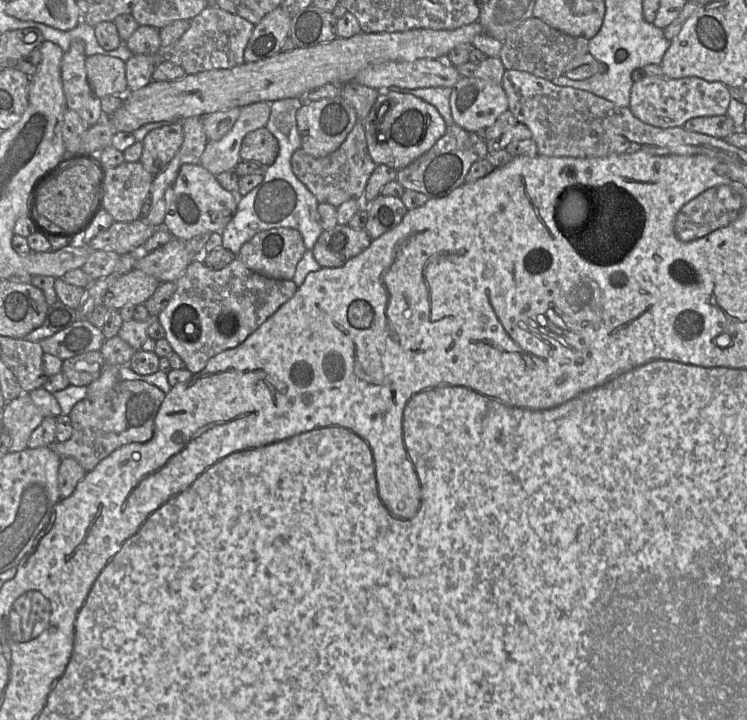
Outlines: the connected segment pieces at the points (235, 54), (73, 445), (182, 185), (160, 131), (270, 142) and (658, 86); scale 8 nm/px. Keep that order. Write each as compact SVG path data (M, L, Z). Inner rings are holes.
M209 5L191 19L189 29L175 43L160 48L158 55L164 61L181 66L186 74L214 69L227 69L244 63L244 50L255 25L244 18Z
M121 380L106 395L96 399L87 398L79 401L72 408L71 419L73 434L65 442L55 442L50 447L62 459L71 457L76 459L86 473L92 471L100 461L109 456L121 446L131 443L148 442L155 431L155 420L166 394L155 385L142 380Z
M198 164L181 166L177 179L166 193L164 227L176 238L190 240L204 232L219 232L235 215L238 204L236 192L224 189L215 175Z
M173 121L151 130L143 140L140 162L153 176L162 172L183 142L182 121Z
M261 127L249 132L243 138L240 159L254 161L268 167L274 163L278 153L278 140L266 127Z
M645 76L633 82L629 109L640 121L659 128L683 127L690 119L726 115L731 100L729 88L720 82L708 82L698 77L670 79Z

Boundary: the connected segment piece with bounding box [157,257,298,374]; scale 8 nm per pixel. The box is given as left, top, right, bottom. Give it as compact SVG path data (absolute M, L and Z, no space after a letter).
M237 257L221 270L211 270L205 266L201 258L196 258L175 281L175 285L175 293L157 318L165 330L166 340L173 351L183 359L186 369L192 374L201 372L213 356L244 342L292 298L298 288L293 280L273 279L250 270Z

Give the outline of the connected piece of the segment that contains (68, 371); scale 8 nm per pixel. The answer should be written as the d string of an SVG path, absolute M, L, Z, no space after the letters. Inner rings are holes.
M89 351L63 360L62 373L70 385L87 387L95 381L105 367L100 351Z

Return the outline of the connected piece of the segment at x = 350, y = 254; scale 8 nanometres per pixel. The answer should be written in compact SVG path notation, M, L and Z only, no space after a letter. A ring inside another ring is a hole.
M337 224L320 234L312 252L321 267L341 267L368 248L371 242L366 229L356 230Z

